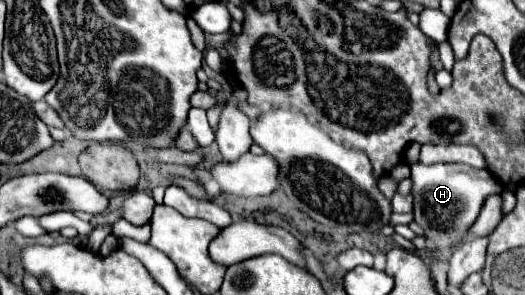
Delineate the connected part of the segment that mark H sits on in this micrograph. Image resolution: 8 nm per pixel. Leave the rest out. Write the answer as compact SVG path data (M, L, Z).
M437 163L437 165L411 165L413 179L413 215L415 223L425 231L425 237L437 247L453 247L463 241L469 225L477 219L485 197L501 193L501 183L487 169L471 169L461 163Z

